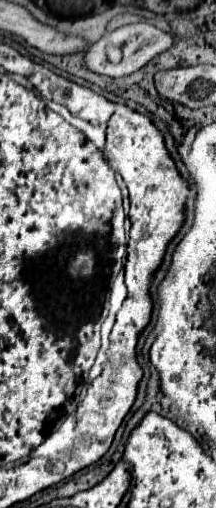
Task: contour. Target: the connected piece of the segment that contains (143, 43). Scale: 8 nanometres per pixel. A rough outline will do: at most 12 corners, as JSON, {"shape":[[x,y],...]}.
{"shape":[[147,21],[105,33],[87,69],[125,77],[177,41]]}

